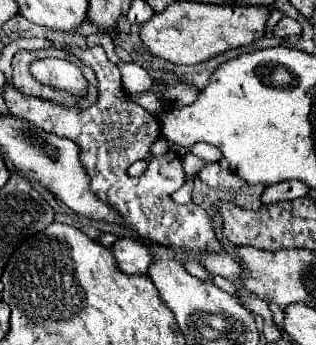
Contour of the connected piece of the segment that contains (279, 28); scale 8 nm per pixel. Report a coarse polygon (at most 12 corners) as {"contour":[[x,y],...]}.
{"contour":[[286,16],[276,24],[278,38],[300,34],[300,24]]}

